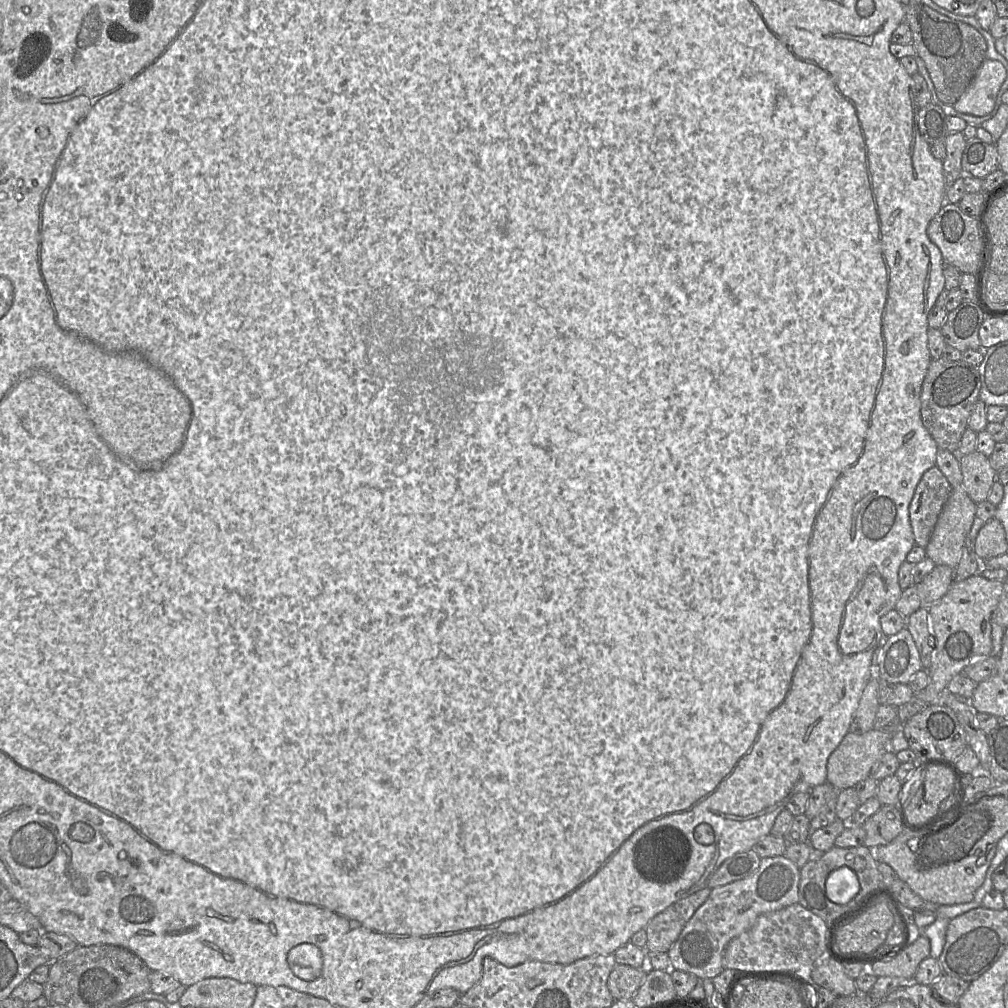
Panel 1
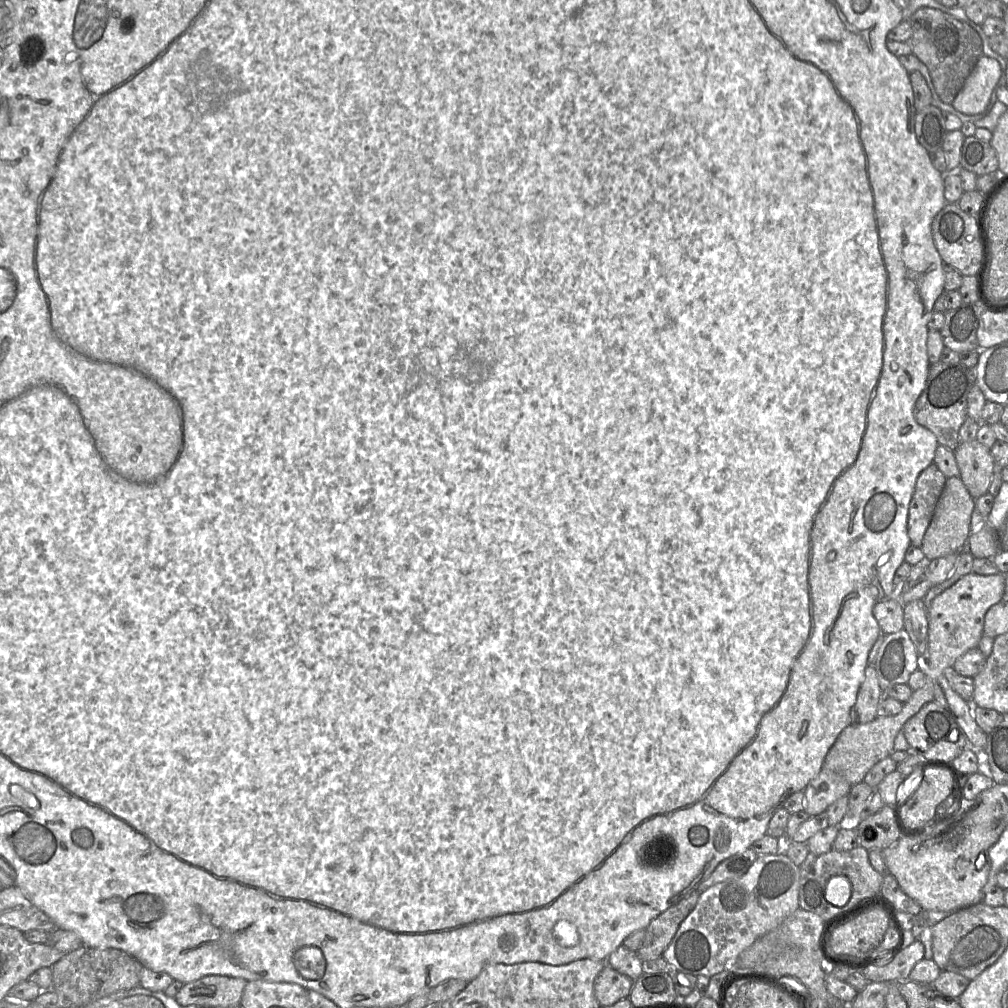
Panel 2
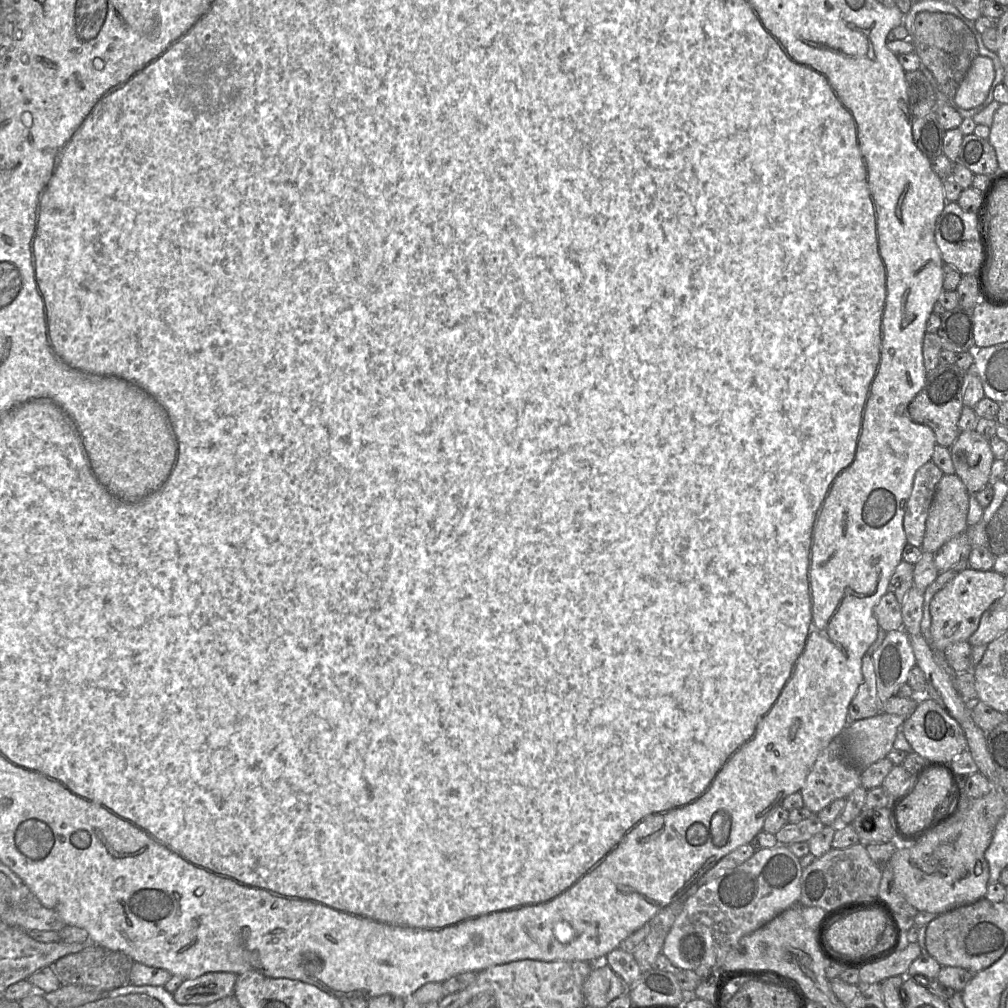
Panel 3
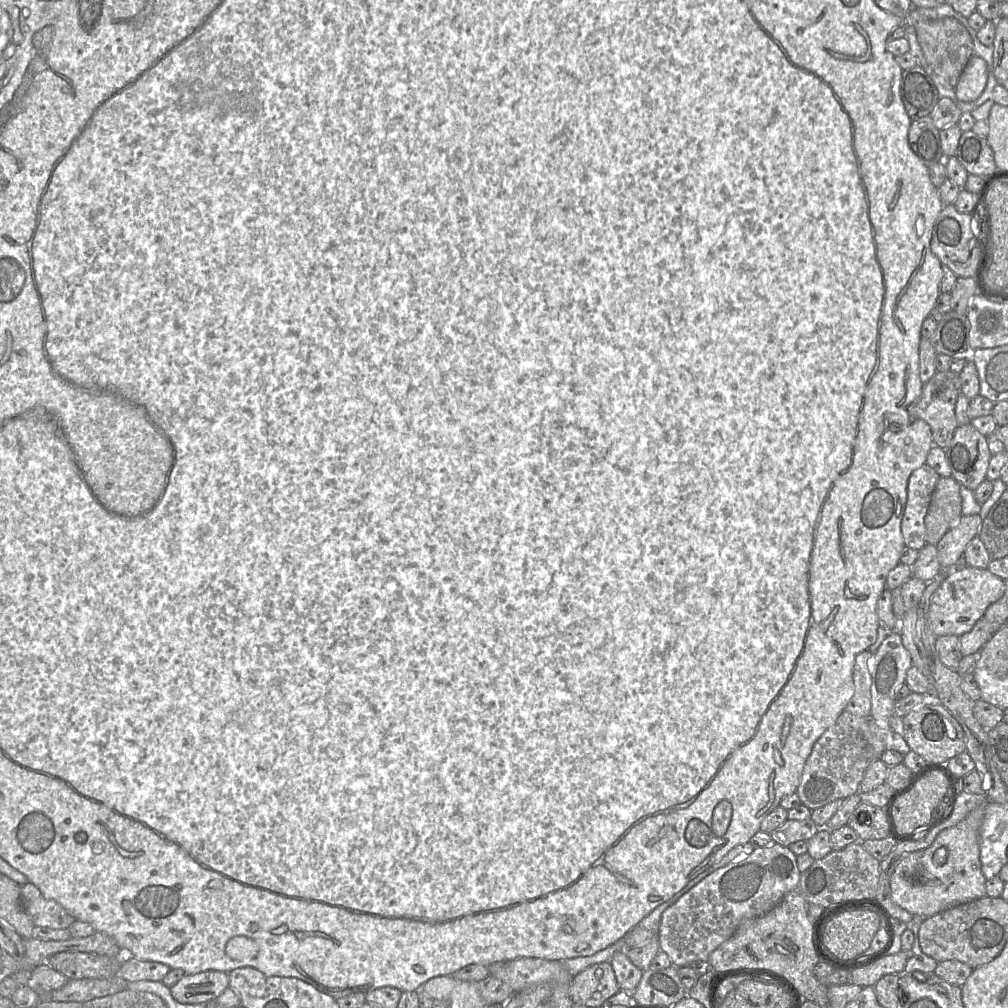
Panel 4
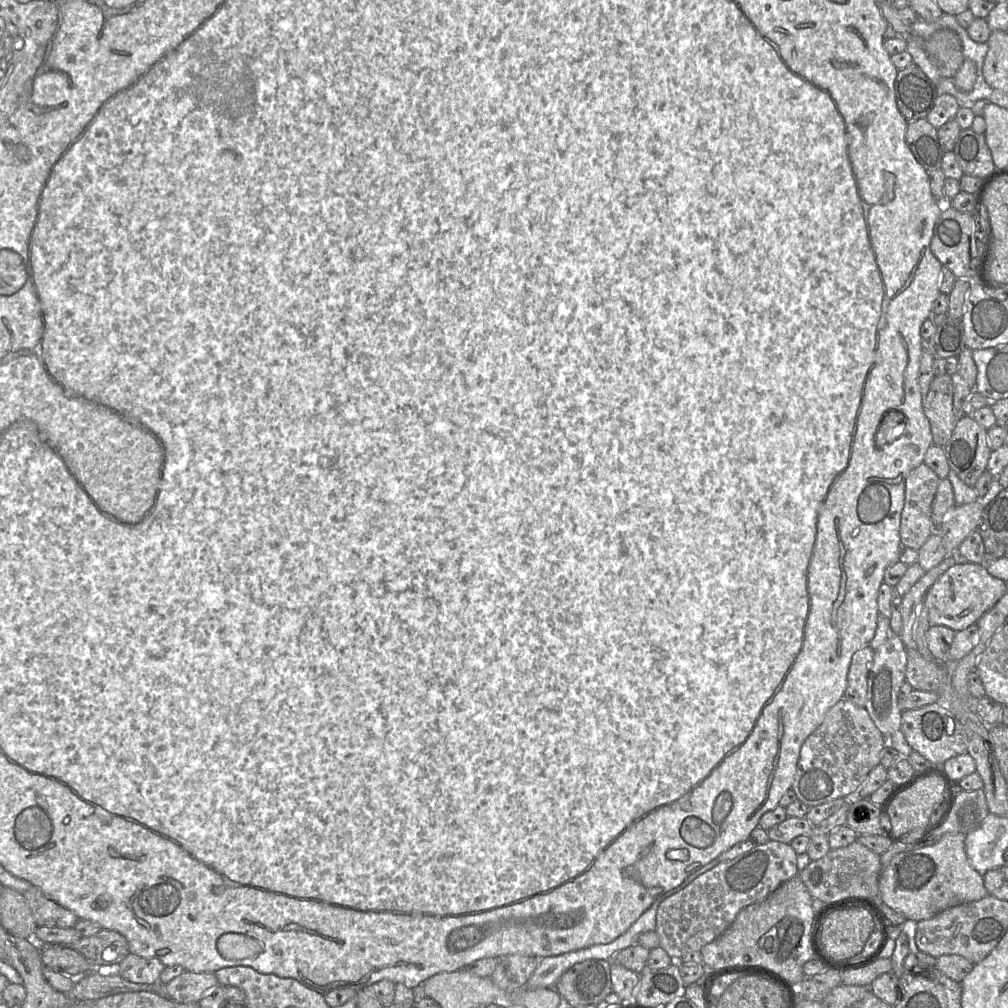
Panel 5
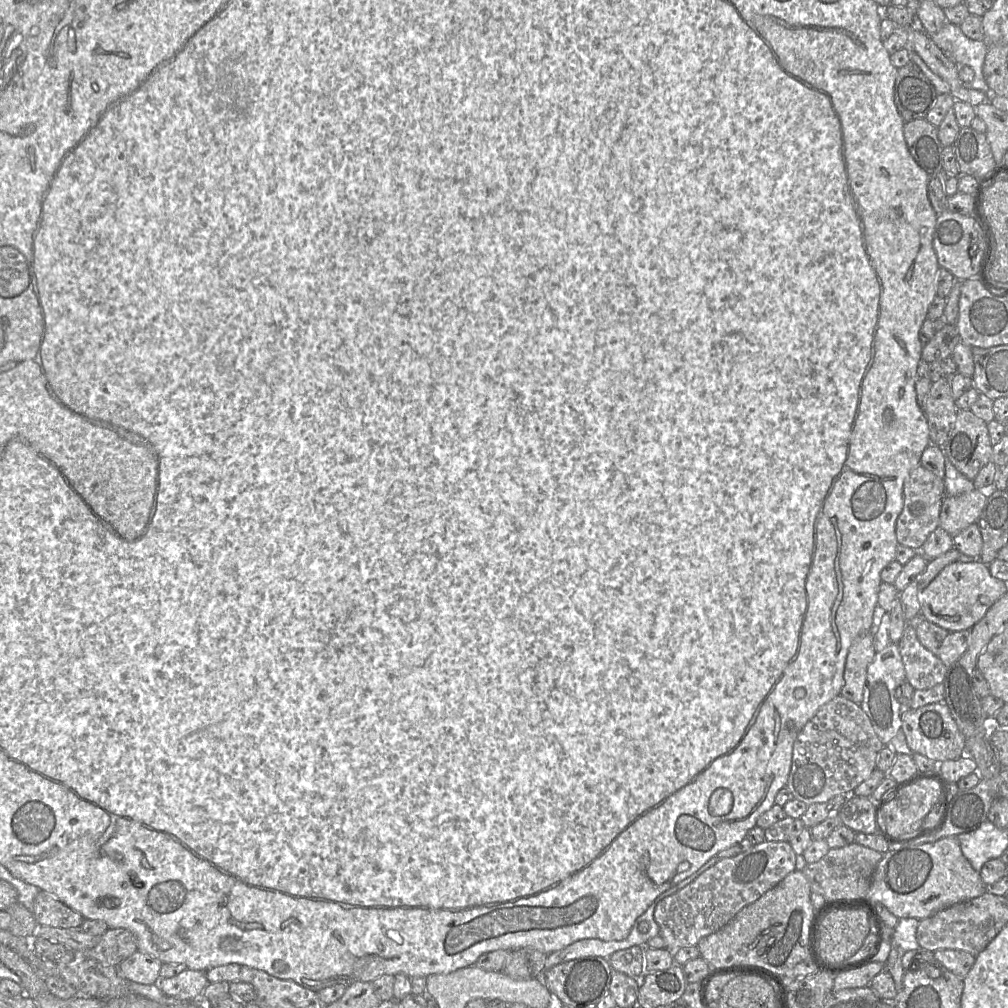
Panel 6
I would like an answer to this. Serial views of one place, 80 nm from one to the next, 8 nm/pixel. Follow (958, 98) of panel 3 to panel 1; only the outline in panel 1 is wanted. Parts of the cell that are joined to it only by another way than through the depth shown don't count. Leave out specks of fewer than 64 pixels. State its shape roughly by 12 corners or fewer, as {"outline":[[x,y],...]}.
{"outline":[[986,59],[953,108],[984,116],[995,106],[1005,77]]}

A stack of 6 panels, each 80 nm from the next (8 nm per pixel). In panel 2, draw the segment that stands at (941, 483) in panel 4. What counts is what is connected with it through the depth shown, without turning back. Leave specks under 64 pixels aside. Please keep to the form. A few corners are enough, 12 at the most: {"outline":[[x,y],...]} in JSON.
{"outline":[[947,478],[920,546],[927,561],[966,549],[975,499]]}

